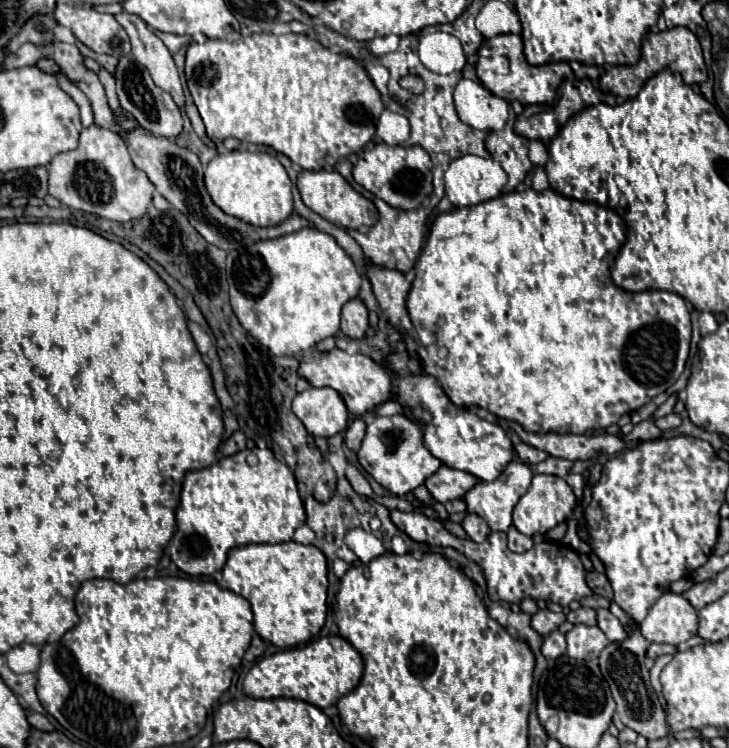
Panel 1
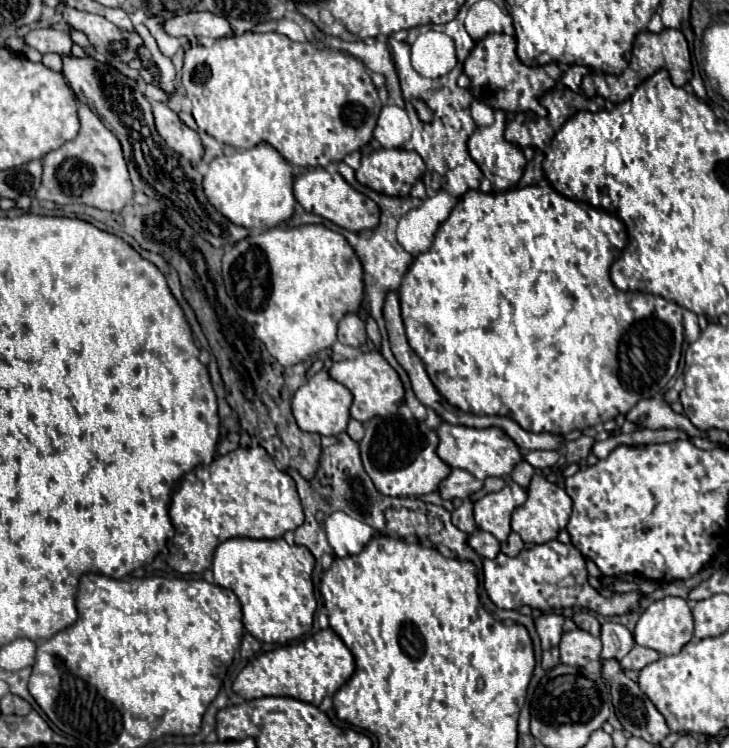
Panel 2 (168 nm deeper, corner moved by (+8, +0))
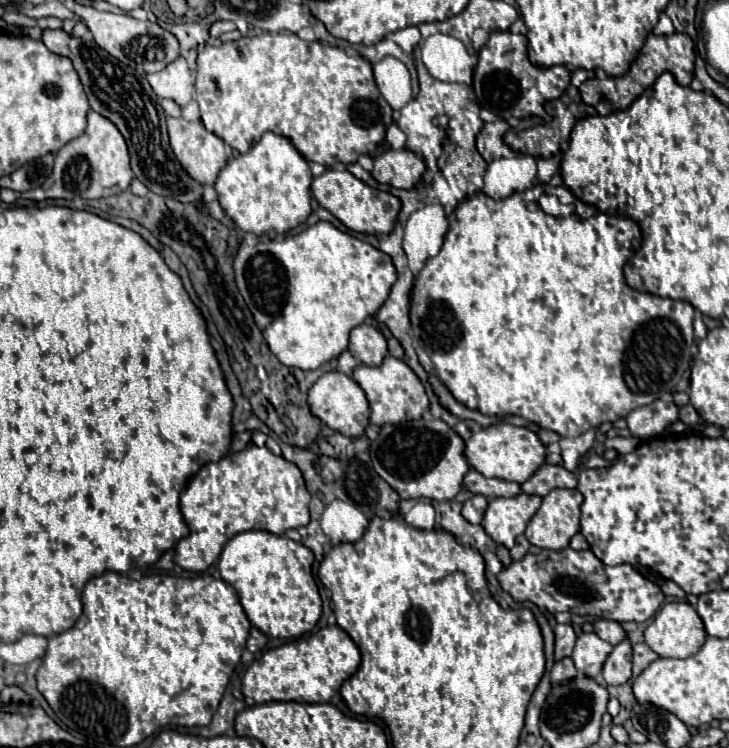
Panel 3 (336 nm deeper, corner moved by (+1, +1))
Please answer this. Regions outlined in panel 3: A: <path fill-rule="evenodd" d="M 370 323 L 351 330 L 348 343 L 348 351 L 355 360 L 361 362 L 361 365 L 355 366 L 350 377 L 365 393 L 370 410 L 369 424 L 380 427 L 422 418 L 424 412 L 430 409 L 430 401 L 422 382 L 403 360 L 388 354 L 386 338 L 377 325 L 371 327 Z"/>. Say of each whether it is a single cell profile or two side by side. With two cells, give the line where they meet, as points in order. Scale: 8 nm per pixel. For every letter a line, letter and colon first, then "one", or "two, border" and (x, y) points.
A: two, border (387, 353), (379, 364), (361, 364)

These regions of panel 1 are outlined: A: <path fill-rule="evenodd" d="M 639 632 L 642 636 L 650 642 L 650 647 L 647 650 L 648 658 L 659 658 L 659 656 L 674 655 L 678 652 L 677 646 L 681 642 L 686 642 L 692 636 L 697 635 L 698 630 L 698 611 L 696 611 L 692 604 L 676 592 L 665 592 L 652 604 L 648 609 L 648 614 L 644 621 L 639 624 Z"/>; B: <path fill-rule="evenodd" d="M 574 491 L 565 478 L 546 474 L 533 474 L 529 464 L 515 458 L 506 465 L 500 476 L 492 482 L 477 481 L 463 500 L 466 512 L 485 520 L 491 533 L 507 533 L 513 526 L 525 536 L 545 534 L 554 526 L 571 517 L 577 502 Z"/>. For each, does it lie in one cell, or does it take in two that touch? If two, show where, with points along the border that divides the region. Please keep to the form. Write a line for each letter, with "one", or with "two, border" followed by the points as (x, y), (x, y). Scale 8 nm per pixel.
A: two, border (650, 643), (672, 643), (676, 647)
B: two, border (533, 474), (529, 486), (512, 508), (512, 525)

